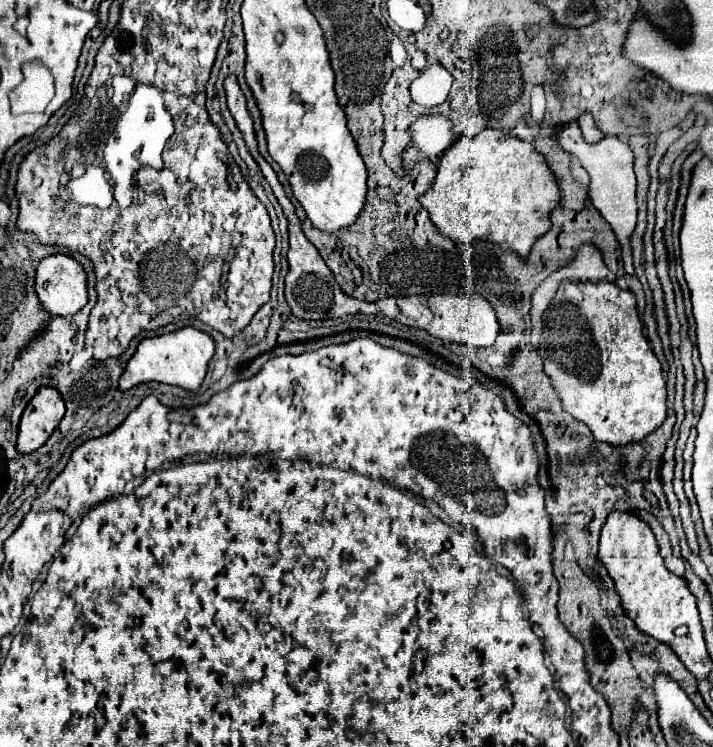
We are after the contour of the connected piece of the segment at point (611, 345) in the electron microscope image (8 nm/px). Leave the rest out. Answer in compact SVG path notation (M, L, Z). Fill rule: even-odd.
M563 281L559 285L559 291L555 295L555 299L551 301L551 307L545 313L545 329L539 341L539 355L543 355L543 365L545 365L545 373L551 377L555 391L561 395L561 403L565 407L567 413L571 413L575 419L583 421L591 433L595 435L597 441L605 441L609 445L627 445L627 443L635 443L641 441L643 437L647 437L649 433L653 433L667 415L667 389L665 389L665 377L663 377L663 369L661 363L657 361L649 341L643 335L643 325L639 321L637 315L637 303L635 303L635 295L631 291L623 291L619 289L615 283L607 283L607 281L599 281L599 283L571 283L571 281Z

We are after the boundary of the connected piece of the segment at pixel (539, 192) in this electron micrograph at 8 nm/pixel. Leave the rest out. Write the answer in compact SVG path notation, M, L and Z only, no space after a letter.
M485 129L475 137L461 137L461 143L451 145L451 149L447 149L439 159L433 187L421 197L421 203L429 211L429 217L441 235L457 243L471 243L475 239L505 243L523 259L529 255L533 243L549 231L549 215L559 201L561 191L557 179L543 155L531 143L521 141L509 131L501 129Z

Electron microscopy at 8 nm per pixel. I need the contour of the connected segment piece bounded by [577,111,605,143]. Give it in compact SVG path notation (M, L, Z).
M587 111L581 113L579 119L577 119L577 123L579 123L579 129L581 129L583 139L585 139L587 143L599 143L599 141L605 137L605 133L595 125L591 113L587 113Z

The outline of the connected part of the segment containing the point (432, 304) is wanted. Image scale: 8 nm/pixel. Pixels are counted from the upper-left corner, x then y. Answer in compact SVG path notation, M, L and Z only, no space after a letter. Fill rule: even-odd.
M417 295L381 299L381 315L409 327L425 329L433 337L447 343L463 343L471 347L491 347L499 335L495 309L479 295Z

